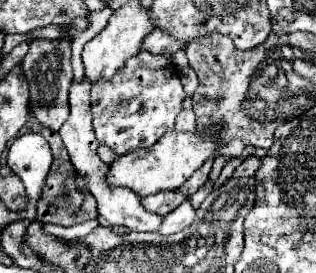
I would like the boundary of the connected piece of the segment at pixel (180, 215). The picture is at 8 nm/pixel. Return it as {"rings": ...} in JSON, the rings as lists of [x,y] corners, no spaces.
{"rings":[[[186,200],[186,202],[180,204],[174,212],[170,212],[170,214],[166,214],[166,216],[162,218],[162,224],[160,224],[160,228],[158,228],[156,232],[158,232],[160,236],[176,234],[176,232],[188,228],[188,226],[194,222],[194,214],[196,214],[196,210],[190,206],[190,200]]]}

